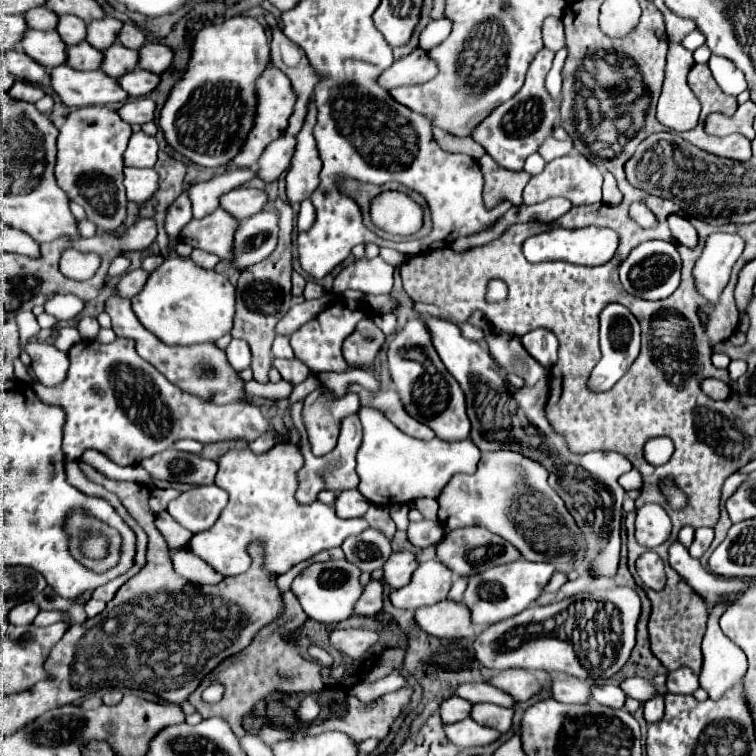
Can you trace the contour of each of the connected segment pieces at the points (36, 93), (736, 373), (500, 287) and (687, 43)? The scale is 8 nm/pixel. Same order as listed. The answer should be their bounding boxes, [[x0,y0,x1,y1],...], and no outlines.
[[9,81,45,103],[729,359,747,381],[487,279,507,302],[681,29,705,51]]

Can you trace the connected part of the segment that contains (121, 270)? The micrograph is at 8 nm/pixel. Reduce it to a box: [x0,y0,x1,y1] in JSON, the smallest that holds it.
[109,255,131,279]

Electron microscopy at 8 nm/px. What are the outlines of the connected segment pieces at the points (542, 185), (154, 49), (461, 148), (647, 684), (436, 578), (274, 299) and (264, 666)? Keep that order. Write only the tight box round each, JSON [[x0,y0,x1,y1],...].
[[523,155,603,205],[139,43,171,73],[433,127,485,159],[619,677,657,701],[389,559,451,609],[231,203,293,383],[189,591,323,737]]

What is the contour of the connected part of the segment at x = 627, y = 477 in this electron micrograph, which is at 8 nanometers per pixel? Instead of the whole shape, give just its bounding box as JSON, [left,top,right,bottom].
[621,469,641,491]

